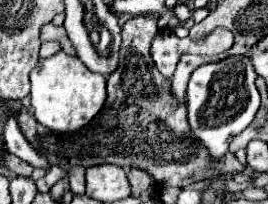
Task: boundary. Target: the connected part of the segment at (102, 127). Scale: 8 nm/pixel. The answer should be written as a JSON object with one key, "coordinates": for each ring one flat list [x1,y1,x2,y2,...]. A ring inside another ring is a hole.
{"coordinates":[[133,16,123,24,119,66,107,76,107,102,103,110,79,132,49,132,45,126,33,120,27,108,21,108,17,120,29,144,33,144,41,156,47,156,51,164,59,166,117,164,121,168,143,168,163,188,183,188,193,182,243,172,245,166,231,152,221,160,211,160,205,148,193,138,187,124,185,104,179,104,171,98,167,78,163,78,153,66,149,44,157,32,159,28,155,16]]}

